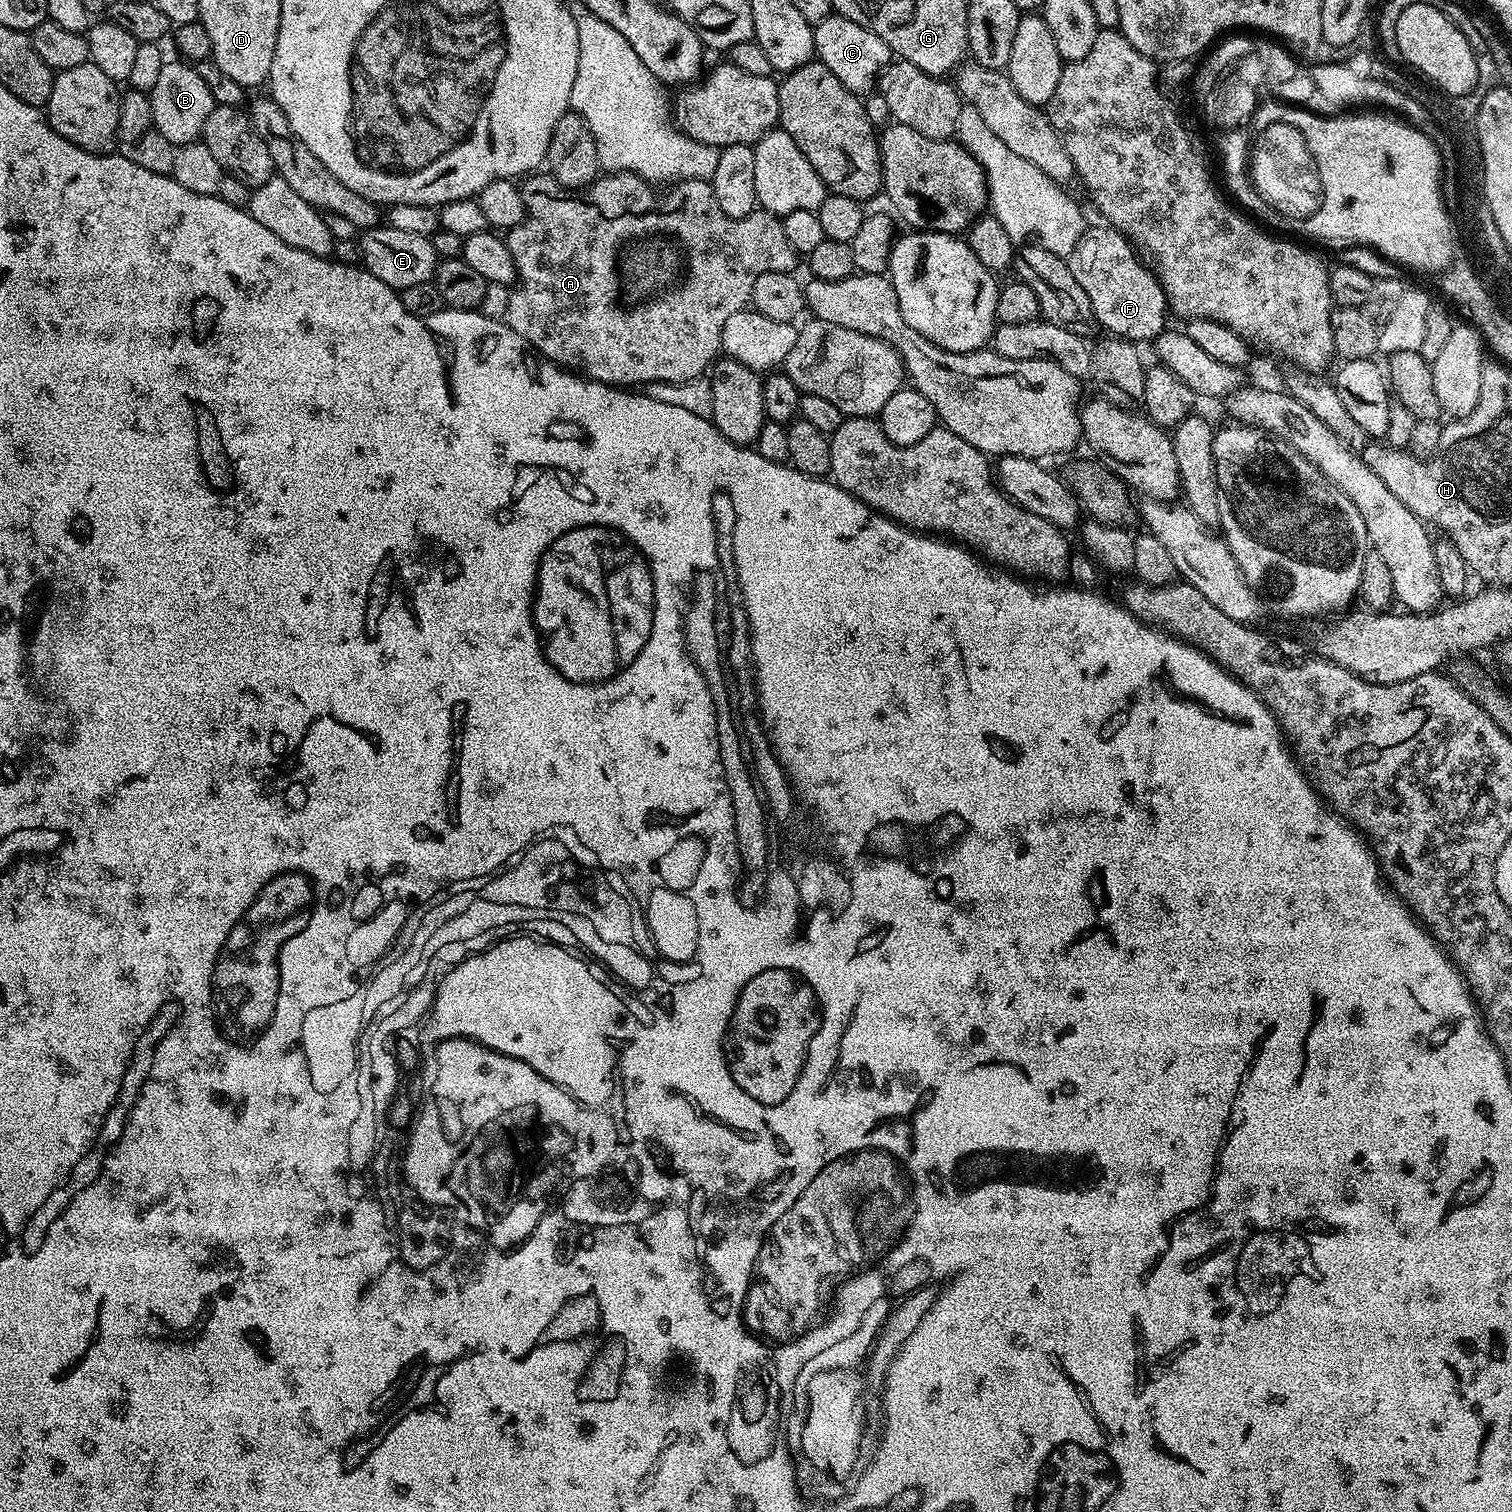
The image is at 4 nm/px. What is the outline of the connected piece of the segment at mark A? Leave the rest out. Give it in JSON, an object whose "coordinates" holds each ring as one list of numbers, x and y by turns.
{"coordinates":[[632,172,601,175,586,188,573,194,550,174,532,174,523,181,524,221,507,233,508,249,514,258,518,283,511,289,506,323,545,360,590,380,609,386,647,386,655,382,686,382,699,380,711,369,720,352,720,332,733,314,745,311,752,303,754,282,767,272,792,272,798,253,786,242,786,230,781,217,772,212,757,210,746,218,730,218,722,214,722,206,712,197,712,186,706,180,681,180,673,183,660,204,660,196,649,181]]}

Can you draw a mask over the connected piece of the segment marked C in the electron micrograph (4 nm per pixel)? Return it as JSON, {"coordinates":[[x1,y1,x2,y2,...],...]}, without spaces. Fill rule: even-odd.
{"coordinates":[[827,16,822,23,815,25,814,46,816,56,830,66,830,71,838,77,838,82,846,86,846,90,857,94,868,94,877,87,880,72,893,59,893,52,866,26,858,26,858,22,850,22,845,16]]}

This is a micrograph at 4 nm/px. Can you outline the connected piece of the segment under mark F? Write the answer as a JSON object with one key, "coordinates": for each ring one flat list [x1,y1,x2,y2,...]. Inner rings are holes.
{"coordinates":[[1088,226,1074,246,1074,250,1066,258,1070,266,1070,274,1074,274,1075,280,1082,285,1086,298,1090,298,1092,314,1097,325,1105,328,1105,333,1121,340,1141,342,1140,340,1155,341,1166,328,1164,319,1170,316,1168,307,1168,295,1162,290,1159,277,1151,267,1148,268,1136,257,1137,249,1131,240,1119,232,1117,228,1103,226,1104,228,1093,228]]}

